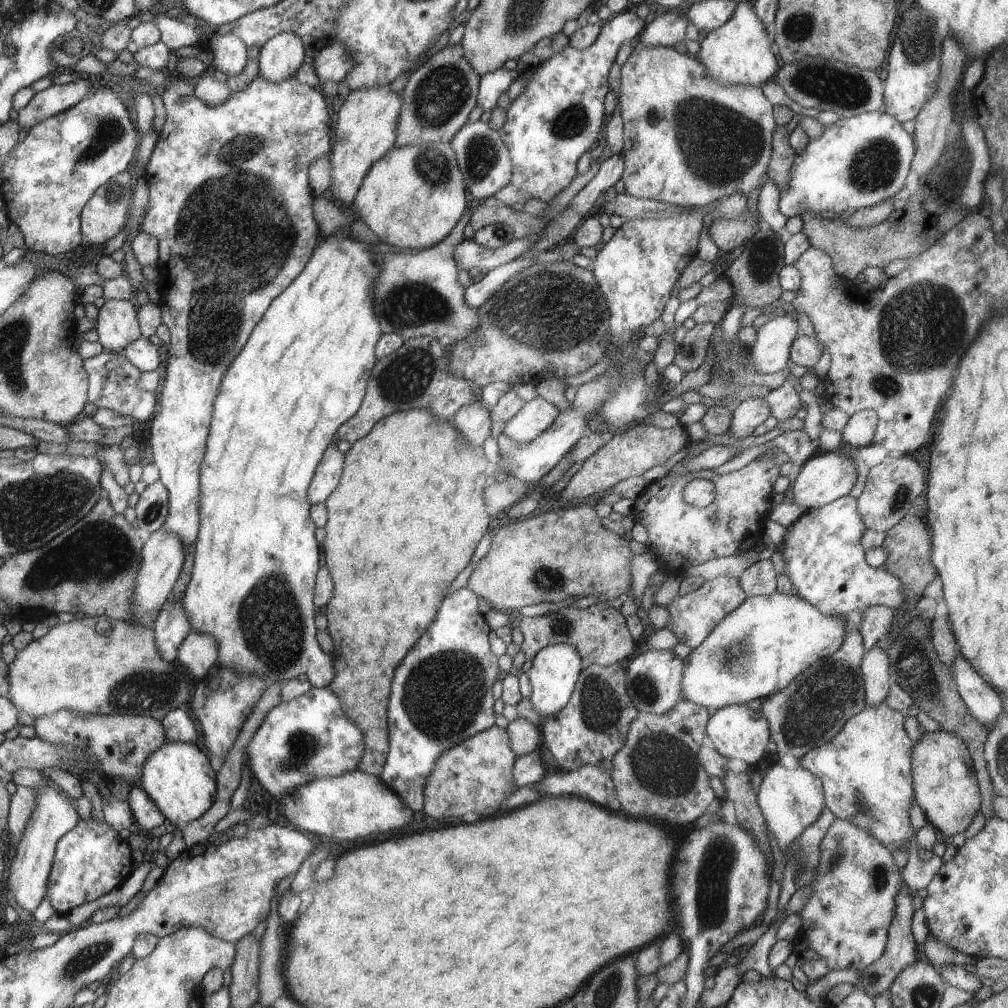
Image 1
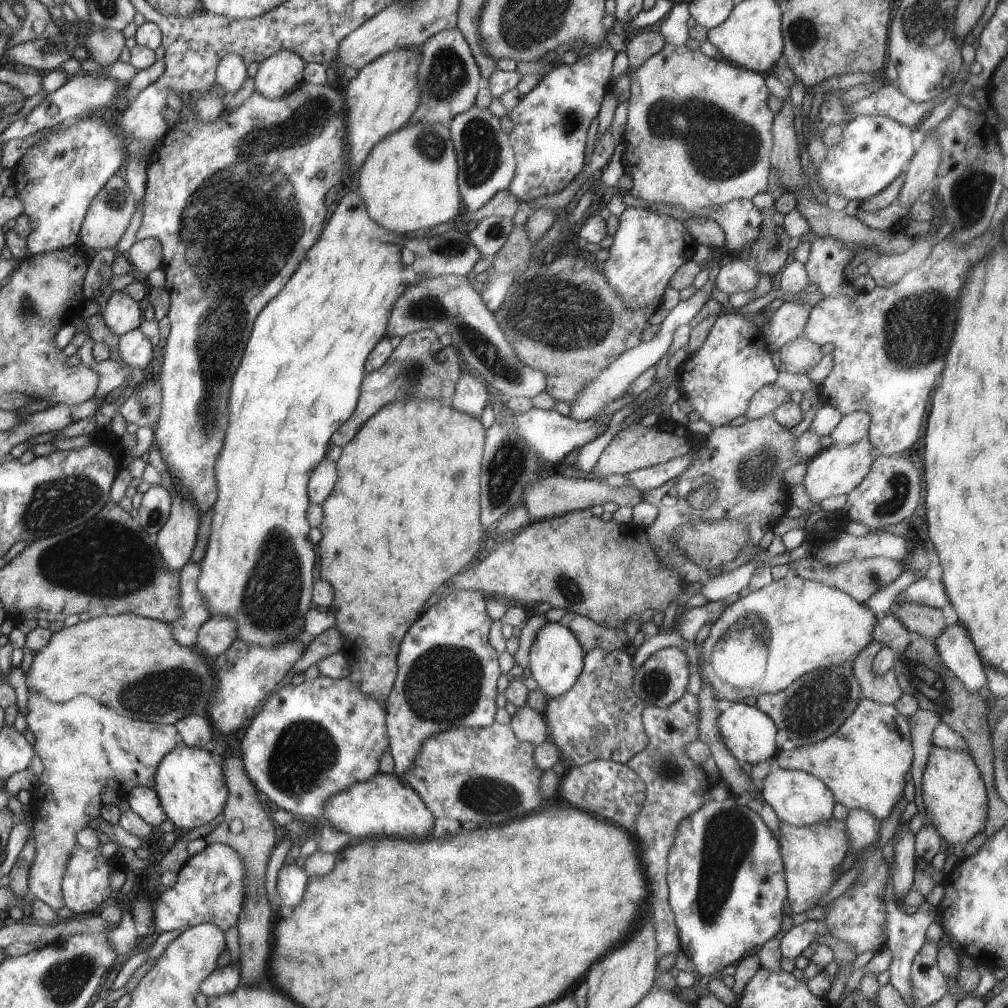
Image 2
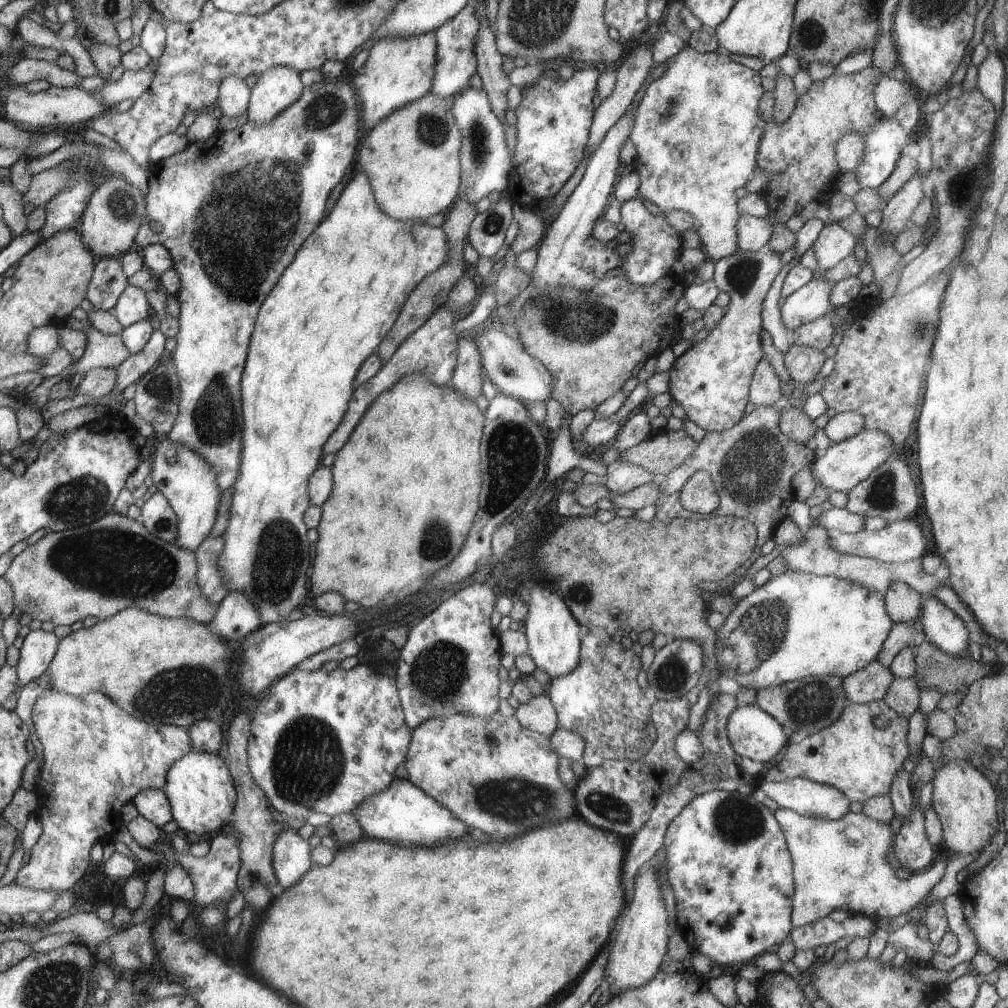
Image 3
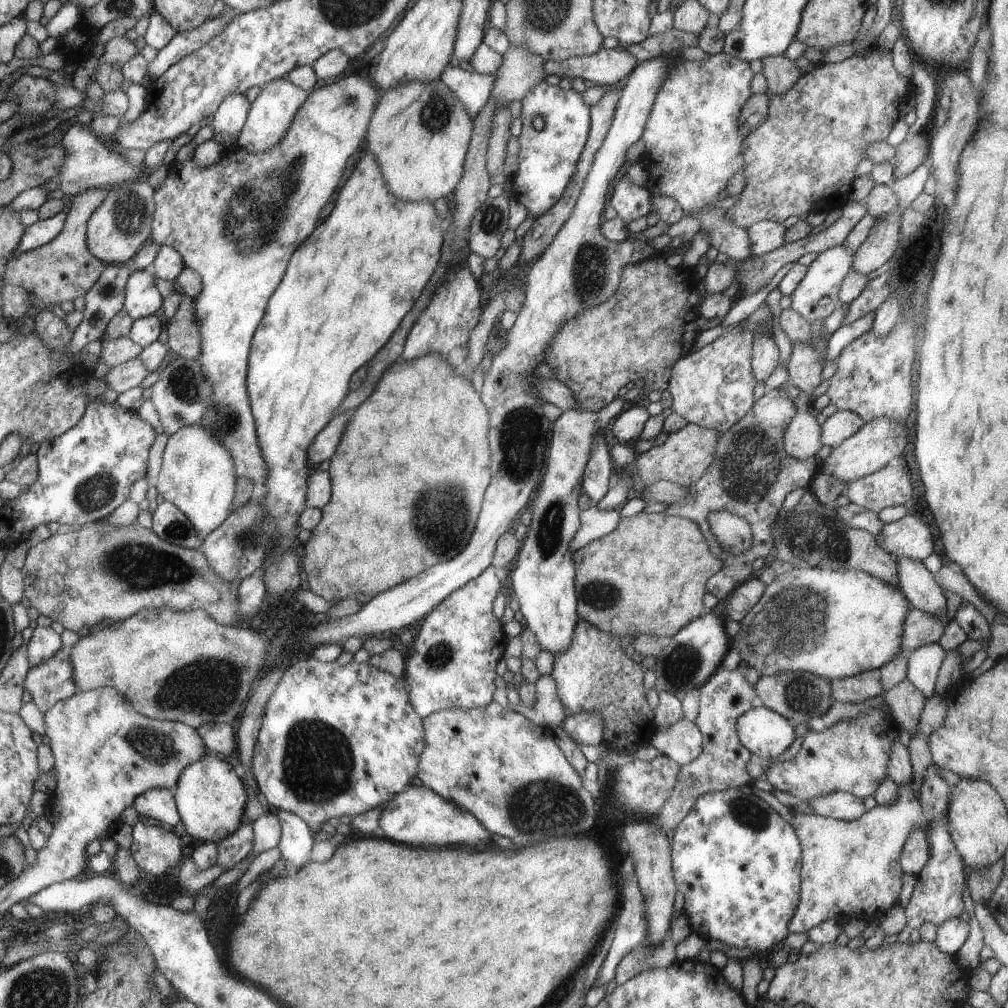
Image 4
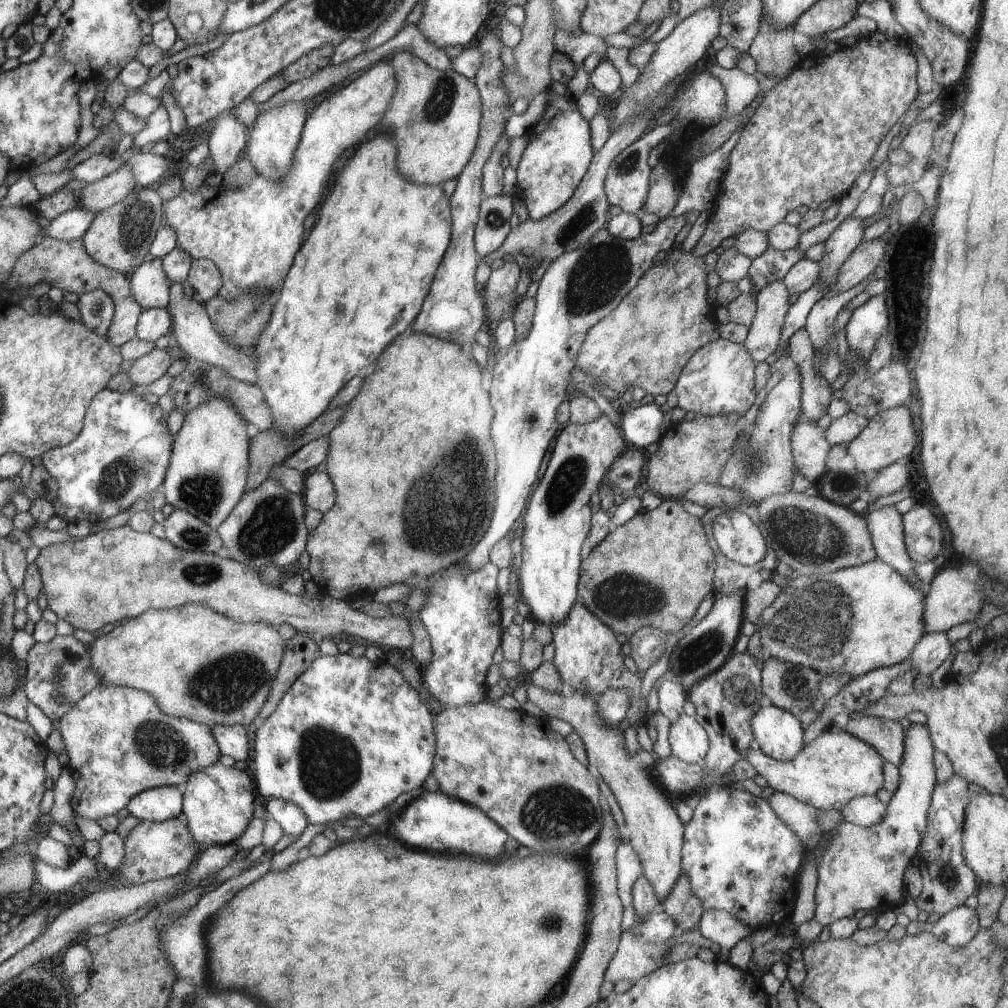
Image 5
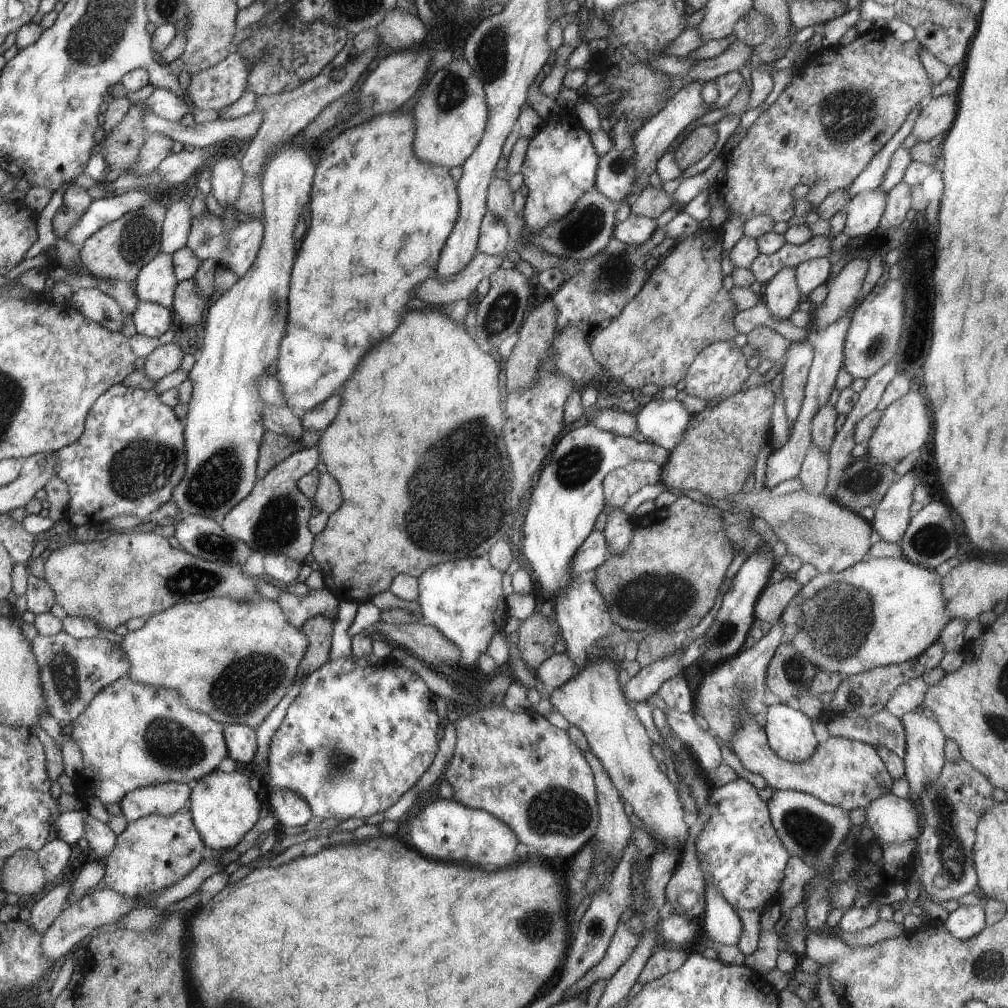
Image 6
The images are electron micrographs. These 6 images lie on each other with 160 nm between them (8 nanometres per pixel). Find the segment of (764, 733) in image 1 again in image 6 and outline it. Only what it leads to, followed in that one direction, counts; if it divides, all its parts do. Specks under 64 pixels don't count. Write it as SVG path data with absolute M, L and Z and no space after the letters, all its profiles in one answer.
M784 702L769 707L766 711L764 728L767 734L767 742L770 748L785 761L791 763L803 763L814 754L818 746L818 740L812 729L812 719L802 711L792 709Z

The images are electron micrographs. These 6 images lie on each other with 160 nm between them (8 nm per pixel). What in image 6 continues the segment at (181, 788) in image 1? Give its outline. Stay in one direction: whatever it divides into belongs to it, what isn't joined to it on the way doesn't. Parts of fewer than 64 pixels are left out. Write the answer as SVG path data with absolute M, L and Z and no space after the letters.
M216 770L192 783L188 810L192 813L193 823L205 843L213 853L221 853L236 849L244 835L256 826L258 812L260 812L260 800L256 796L256 792L252 794L248 776L237 771L224 774L224 772Z

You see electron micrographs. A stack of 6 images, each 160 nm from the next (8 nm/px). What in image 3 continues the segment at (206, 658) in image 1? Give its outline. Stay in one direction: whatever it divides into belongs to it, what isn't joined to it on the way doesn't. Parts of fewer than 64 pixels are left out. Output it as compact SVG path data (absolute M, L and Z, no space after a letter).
M230 590L221 600L215 619L208 626L218 636L238 640L256 631L261 623L259 606L244 591Z

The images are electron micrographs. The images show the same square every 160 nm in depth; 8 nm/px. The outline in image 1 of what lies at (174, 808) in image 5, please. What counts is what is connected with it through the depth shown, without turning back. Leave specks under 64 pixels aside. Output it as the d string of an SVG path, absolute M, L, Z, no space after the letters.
M139 786L132 787L128 796L128 805L133 810L134 822L150 832L153 828L168 825L167 819L158 810L150 796Z

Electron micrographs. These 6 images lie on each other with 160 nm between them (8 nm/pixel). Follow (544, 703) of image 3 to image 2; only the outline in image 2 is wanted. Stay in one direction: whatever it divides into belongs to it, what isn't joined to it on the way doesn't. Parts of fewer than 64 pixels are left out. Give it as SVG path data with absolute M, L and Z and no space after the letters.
M528 704L518 708L511 716L510 724L520 740L534 746L545 743L552 736L546 716Z

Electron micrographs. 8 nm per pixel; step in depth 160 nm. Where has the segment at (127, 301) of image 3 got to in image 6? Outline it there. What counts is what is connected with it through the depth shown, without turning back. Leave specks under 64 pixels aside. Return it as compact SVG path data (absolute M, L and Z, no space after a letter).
M160 253L141 268L133 288L140 301L155 302L171 309L178 284L173 256Z

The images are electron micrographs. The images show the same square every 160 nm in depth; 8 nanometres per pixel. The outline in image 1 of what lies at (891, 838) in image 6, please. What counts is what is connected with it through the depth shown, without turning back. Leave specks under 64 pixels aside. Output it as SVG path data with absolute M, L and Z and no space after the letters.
M777 764L763 776L760 790L757 793L757 804L762 810L767 828L775 838L779 850L787 858L788 846L814 824L825 806L821 781L804 768L788 770Z

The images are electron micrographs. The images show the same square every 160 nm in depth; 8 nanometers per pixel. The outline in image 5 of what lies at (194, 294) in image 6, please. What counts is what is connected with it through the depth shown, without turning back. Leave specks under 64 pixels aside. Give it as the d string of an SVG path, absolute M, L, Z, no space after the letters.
M172 283L170 296L172 300L166 310L170 313L171 333L176 336L176 344L188 354L188 358L205 362L224 369L230 377L254 385L257 379L257 366L252 355L228 346L215 328L206 312L204 304L198 299L187 297L182 291L181 283Z

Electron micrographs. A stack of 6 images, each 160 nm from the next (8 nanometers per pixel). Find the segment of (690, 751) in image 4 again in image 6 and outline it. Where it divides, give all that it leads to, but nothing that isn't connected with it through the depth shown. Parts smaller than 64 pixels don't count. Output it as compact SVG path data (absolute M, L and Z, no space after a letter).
M670 708L664 712L670 728L677 734L680 742L692 751L700 768L706 774L723 764L722 752L720 751L720 744L716 741L716 736L704 731L696 723L693 713L681 713Z

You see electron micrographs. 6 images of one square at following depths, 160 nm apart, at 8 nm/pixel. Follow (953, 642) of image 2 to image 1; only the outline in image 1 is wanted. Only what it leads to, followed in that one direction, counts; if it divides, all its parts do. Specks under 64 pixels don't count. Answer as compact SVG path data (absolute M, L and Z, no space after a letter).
M958 653L956 660L952 662L951 674L970 715L978 720L978 724L988 728L988 732L996 728L996 720L1004 712L998 692L982 680L982 676L961 653Z

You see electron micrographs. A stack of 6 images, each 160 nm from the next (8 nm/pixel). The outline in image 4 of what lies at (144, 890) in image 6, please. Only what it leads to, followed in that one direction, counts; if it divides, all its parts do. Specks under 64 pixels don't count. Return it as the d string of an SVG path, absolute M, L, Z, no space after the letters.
M139 820L129 833L132 835L129 851L141 872L164 876L178 868L182 860L182 840L172 830Z

